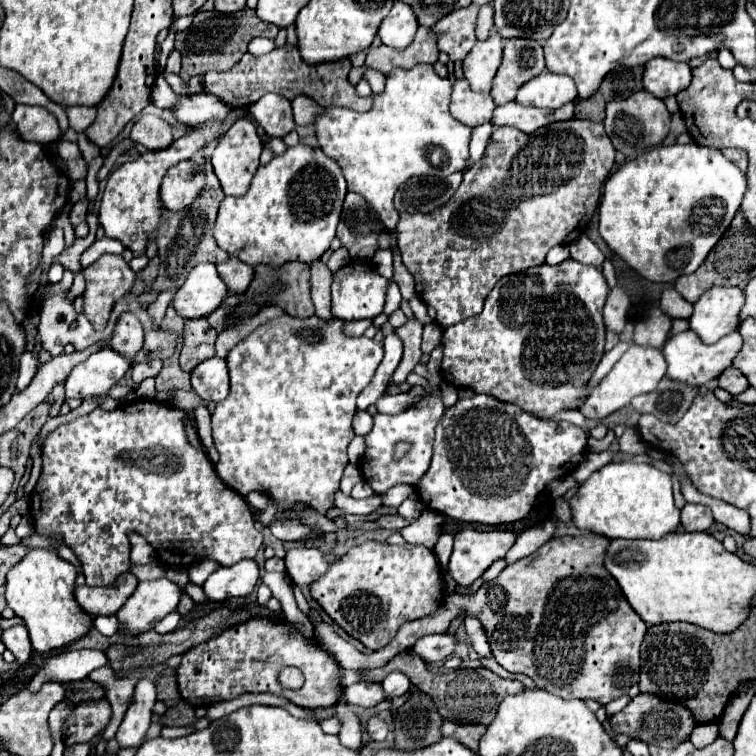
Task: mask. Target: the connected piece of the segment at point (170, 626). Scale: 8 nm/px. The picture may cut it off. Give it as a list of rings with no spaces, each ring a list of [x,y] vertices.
[[[176,611],[168,613],[160,623],[156,623],[156,633],[162,633],[164,635],[164,633],[174,631],[178,627],[178,621],[180,621],[180,615]]]

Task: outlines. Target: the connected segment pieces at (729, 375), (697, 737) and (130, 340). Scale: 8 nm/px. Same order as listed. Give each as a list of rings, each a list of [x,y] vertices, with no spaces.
[[[728,367],[728,371],[724,371],[724,375],[720,375],[720,387],[726,389],[730,395],[740,395],[744,393],[750,385],[748,385],[748,379],[744,379],[742,371],[736,369],[736,367]]]
[[[706,723],[706,725],[698,725],[692,735],[690,735],[690,741],[694,743],[694,747],[702,749],[710,743],[714,743],[714,739],[718,737],[718,725],[716,723]]]
[[[124,313],[116,325],[116,331],[110,339],[110,347],[132,363],[134,355],[144,345],[144,329],[132,313]]]

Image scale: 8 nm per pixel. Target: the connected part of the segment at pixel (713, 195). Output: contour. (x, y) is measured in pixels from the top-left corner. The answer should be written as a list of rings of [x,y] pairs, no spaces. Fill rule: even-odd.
[[[658,145],[626,161],[604,185],[600,201],[600,235],[634,271],[654,283],[672,283],[682,273],[692,273],[728,229],[746,191],[746,175],[718,149],[688,145]]]

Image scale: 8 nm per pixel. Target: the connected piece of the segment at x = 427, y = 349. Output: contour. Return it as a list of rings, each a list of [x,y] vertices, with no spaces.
[[[432,321],[428,325],[424,325],[424,332],[422,335],[421,350],[422,353],[432,353],[438,345],[440,345],[440,339],[442,339],[442,327]]]

